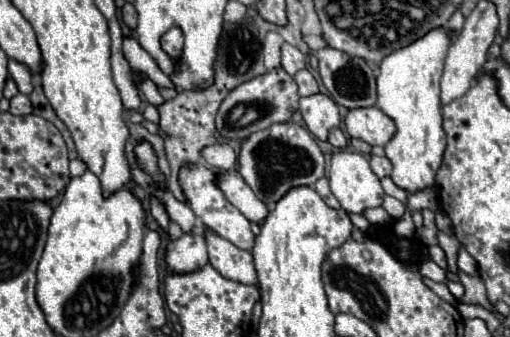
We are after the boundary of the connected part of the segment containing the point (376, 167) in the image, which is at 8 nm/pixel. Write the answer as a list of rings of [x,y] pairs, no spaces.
[[[371,157],[369,159],[369,163],[371,163],[371,169],[373,169],[373,173],[381,179],[381,177],[389,177],[391,175],[391,161],[387,159],[387,157]]]

